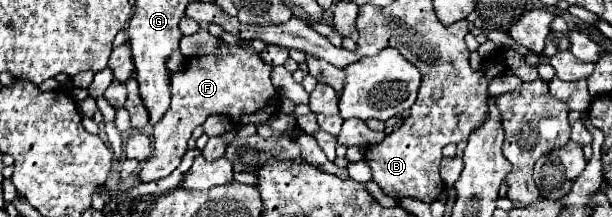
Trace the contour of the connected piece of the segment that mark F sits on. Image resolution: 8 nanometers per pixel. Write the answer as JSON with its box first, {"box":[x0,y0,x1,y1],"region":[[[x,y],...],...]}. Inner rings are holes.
{"box":[139,43,279,181],"region":[[[221,43],[213,53],[199,51],[185,59],[185,67],[171,73],[171,109],[155,125],[155,149],[139,171],[141,181],[165,179],[187,153],[187,141],[195,127],[209,115],[225,115],[233,125],[265,125],[279,109],[279,91],[271,83],[271,65],[253,47]]]}

